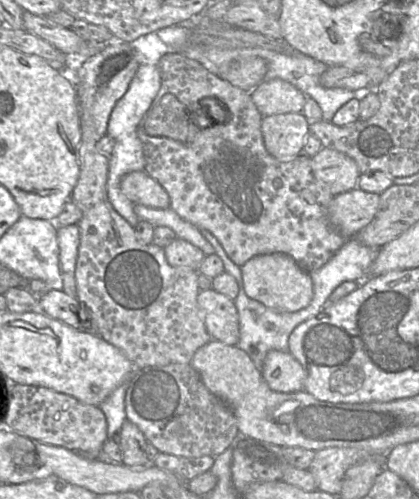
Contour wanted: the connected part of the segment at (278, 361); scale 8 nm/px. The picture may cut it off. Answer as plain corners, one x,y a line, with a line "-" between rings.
288,350
267,352
260,372
269,388
273,391
291,393
302,390
306,371

